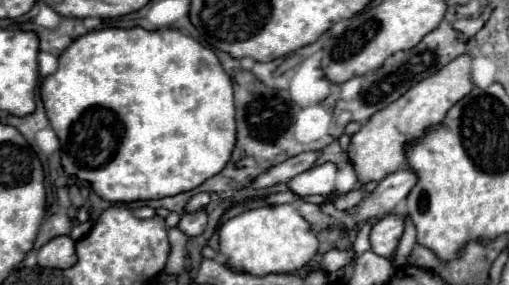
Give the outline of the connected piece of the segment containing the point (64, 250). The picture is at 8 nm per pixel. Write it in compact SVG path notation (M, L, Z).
M66 235L54 237L40 247L36 259L38 259L38 265L46 269L68 269L76 263L74 241Z

